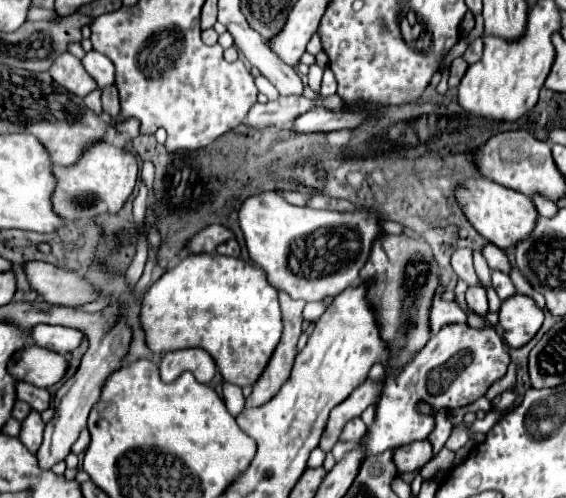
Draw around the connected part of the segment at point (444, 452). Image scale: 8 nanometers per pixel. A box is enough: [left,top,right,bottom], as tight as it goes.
[420,448,454,478]

